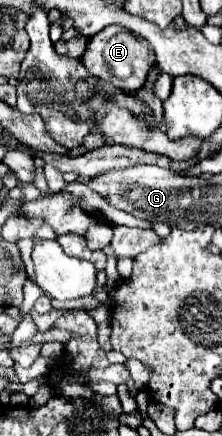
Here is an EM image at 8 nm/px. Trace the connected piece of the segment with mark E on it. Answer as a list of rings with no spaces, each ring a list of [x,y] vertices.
[[[108,26],[88,40],[86,52],[82,56],[82,64],[90,74],[96,74],[96,78],[110,82],[114,88],[130,94],[130,92],[138,92],[144,86],[146,76],[154,64],[154,52],[150,50],[146,40],[130,34],[126,28]]]

